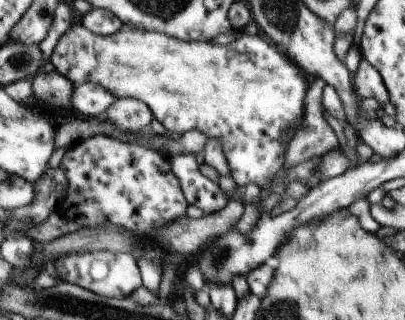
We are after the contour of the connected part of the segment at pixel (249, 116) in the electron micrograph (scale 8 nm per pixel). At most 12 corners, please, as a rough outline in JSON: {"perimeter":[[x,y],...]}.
{"perimeter":[[82,22],[50,61],[221,139],[240,188],[284,169],[308,81],[264,32],[227,45]]}

